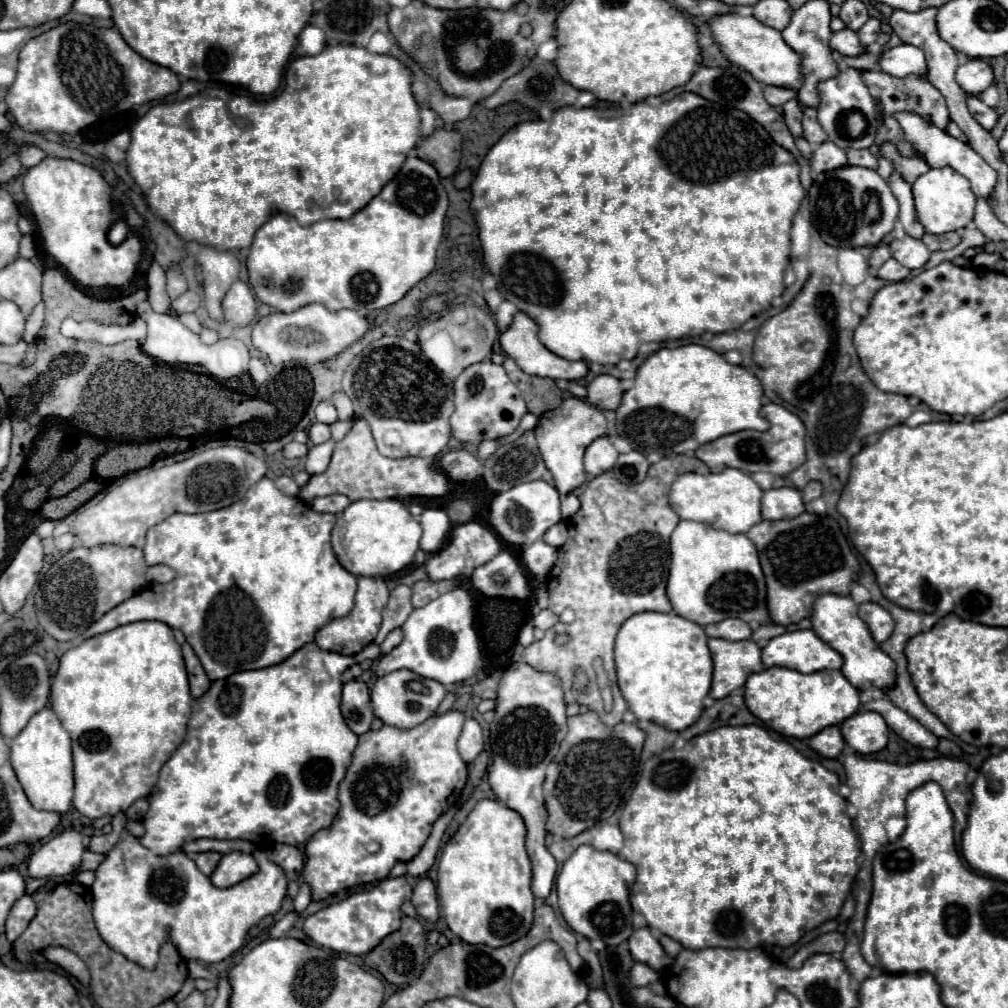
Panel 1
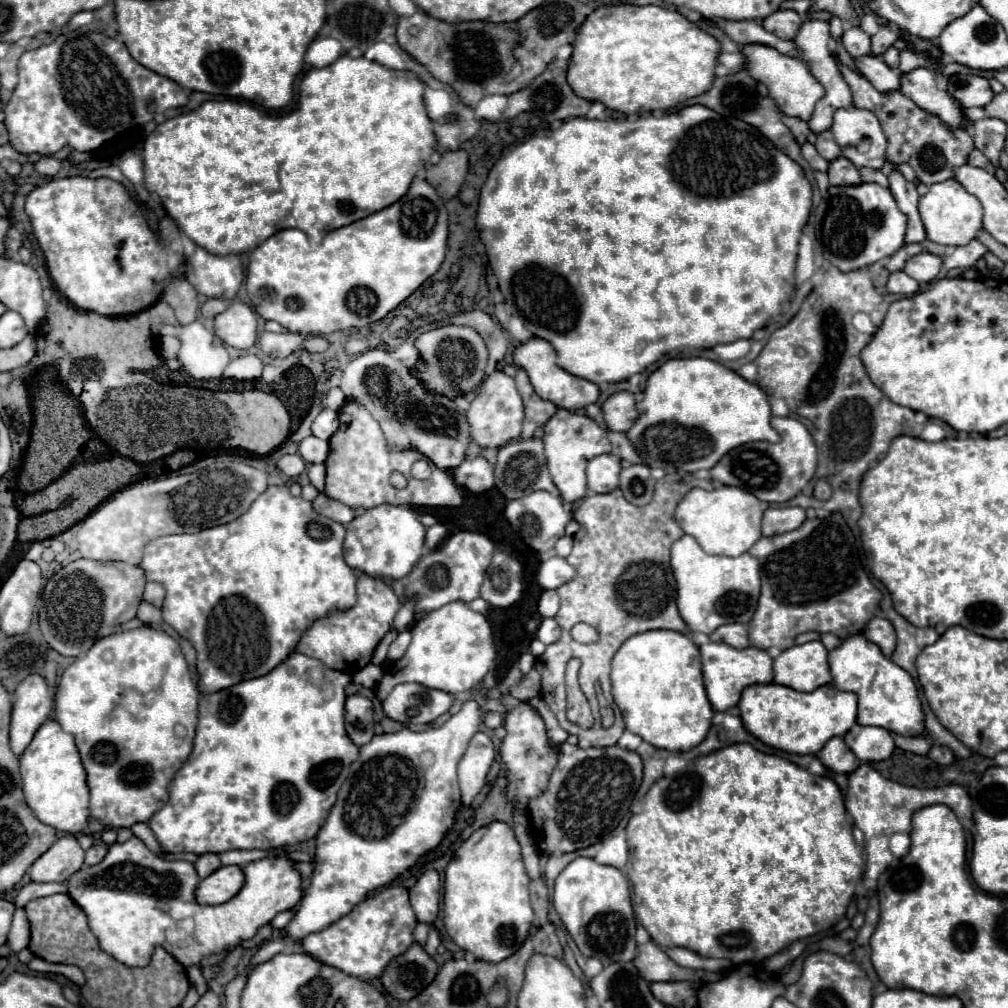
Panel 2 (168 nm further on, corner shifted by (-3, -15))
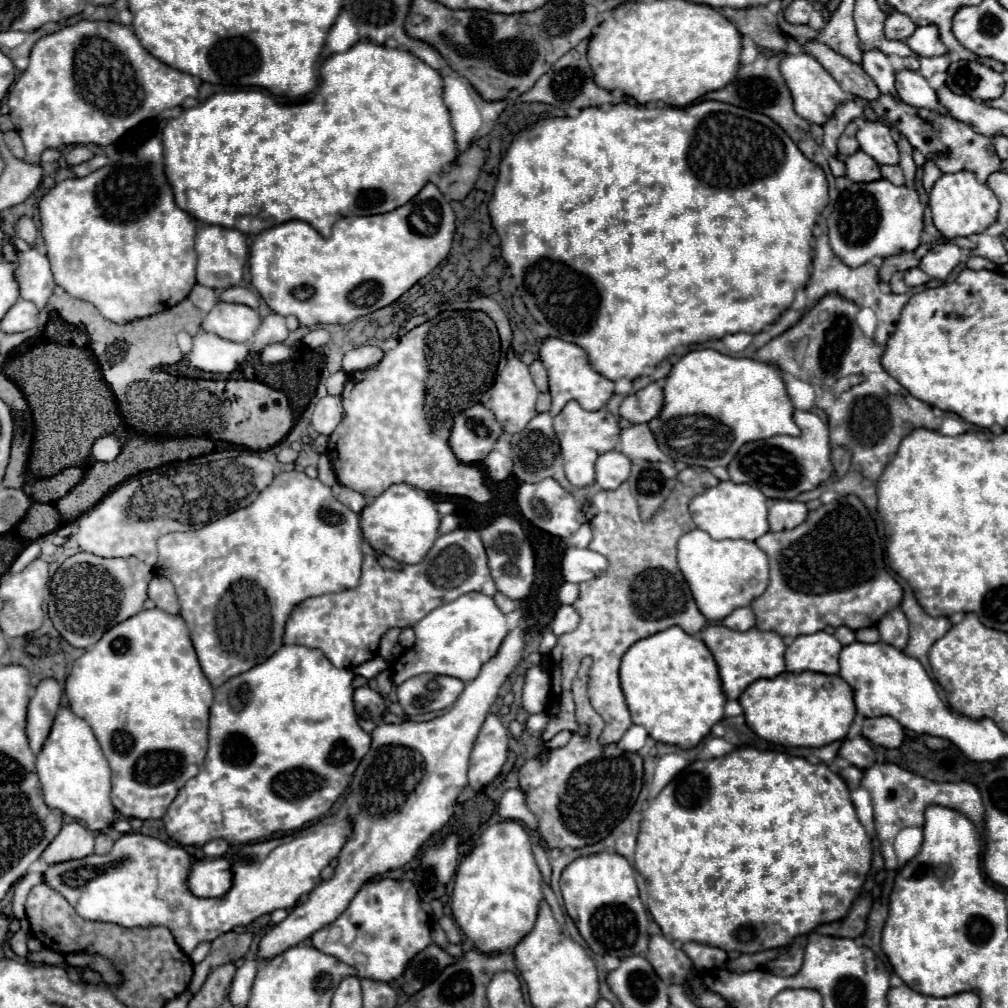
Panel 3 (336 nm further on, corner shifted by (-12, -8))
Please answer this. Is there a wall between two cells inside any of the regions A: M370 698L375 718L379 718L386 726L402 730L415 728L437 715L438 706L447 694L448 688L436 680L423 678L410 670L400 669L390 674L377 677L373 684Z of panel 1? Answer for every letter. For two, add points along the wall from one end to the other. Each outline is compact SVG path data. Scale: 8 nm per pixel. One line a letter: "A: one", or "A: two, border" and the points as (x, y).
A: one

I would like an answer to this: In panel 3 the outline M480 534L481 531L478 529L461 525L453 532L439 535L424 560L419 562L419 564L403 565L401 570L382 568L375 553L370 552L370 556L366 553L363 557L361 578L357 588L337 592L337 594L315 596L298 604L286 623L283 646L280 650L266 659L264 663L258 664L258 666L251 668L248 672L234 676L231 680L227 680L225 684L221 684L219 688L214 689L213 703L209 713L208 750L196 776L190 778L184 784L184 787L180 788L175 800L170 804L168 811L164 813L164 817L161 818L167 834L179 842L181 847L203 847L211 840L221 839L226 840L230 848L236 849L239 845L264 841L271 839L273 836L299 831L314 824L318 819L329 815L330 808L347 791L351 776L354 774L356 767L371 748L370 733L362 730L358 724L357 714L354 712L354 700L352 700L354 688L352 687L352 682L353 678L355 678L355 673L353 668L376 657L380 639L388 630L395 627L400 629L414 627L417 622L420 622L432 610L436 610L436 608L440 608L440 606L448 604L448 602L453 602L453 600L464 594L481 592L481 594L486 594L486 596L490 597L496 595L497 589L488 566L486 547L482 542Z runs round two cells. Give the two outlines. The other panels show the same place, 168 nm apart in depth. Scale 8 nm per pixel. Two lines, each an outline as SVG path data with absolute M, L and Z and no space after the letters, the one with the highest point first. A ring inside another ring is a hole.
M461 525L453 532L439 535L424 560L403 565L401 570L382 568L375 553L364 554L358 587L315 596L298 604L286 623L283 645L318 649L336 668L353 669L376 657L380 639L388 630L414 627L432 610L464 594L481 592L494 597L497 589L480 534L478 529Z
M283 645L264 663L258 664L248 672L234 676L225 684L221 684L219 688L214 689L213 703L209 713L208 750L196 776L190 778L184 787L180 788L175 800L161 818L167 834L179 842L181 847L203 847L211 840L221 839L226 840L230 848L236 849L239 845L264 841L273 836L299 831L329 815L330 808L347 791L356 767L371 748L370 733L362 730L358 724L357 714L354 712L353 678L355 678L353 669L336 668L318 649L300 645Z

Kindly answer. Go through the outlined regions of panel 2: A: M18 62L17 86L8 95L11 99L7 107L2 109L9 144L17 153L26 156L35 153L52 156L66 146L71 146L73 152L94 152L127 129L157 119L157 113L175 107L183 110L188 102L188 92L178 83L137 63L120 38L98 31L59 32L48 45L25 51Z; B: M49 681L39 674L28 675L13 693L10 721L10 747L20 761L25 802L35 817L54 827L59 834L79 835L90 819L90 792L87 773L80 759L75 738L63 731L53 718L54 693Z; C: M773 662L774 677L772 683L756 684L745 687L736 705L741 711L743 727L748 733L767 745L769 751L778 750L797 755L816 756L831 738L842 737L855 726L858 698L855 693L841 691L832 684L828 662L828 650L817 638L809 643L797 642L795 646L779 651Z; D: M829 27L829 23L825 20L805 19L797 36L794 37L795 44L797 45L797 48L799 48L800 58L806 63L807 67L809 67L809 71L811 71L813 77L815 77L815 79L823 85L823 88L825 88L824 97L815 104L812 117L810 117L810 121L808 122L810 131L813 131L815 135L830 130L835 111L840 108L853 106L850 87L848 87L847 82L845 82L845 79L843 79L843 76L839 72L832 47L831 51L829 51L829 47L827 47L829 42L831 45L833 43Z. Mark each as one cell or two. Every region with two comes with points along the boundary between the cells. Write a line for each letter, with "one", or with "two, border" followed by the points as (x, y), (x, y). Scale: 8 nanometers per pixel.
A: one
B: two, border (52, 716), (34, 733), (20, 756)
C: two, border (772, 682), (785, 684), (801, 691), (812, 690), (817, 686), (827, 683), (831, 684)
D: one

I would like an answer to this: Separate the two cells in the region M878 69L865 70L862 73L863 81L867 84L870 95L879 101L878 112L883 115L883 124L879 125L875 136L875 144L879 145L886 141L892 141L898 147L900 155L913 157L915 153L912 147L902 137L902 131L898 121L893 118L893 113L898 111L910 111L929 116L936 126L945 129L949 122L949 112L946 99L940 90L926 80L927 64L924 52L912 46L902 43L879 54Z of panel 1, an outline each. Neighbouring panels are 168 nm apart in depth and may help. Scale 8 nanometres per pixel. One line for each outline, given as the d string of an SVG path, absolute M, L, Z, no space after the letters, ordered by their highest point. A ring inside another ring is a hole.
M902 43L879 55L877 68L881 72L898 78L909 75L926 75L927 64L924 52L917 46Z
M878 69L865 70L862 73L863 81L867 84L870 95L873 99L879 101L878 112L883 115L883 124L879 125L875 136L875 144L879 145L886 141L892 141L898 147L900 155L913 157L915 153L912 147L902 137L902 131L898 125L898 121L893 118L893 113L898 111L910 111L921 114L921 116L929 116L936 126L945 129L949 122L949 112L946 105L946 99L942 96L940 90L932 83L926 80L925 76L903 76L898 78Z

